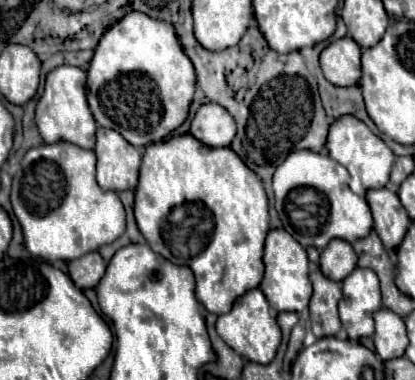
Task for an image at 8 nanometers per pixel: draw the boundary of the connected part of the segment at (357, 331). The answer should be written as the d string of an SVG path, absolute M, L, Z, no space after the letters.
M355 267L341 285L343 295L339 301L339 315L343 329L351 341L371 337L375 333L373 313L381 309L381 289L377 275L371 269Z

